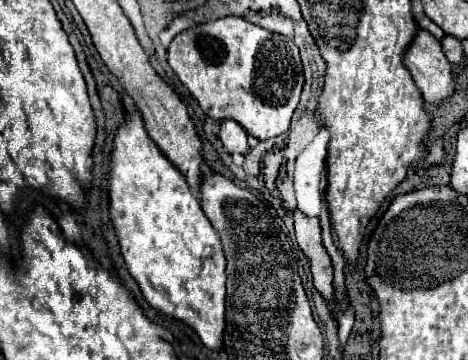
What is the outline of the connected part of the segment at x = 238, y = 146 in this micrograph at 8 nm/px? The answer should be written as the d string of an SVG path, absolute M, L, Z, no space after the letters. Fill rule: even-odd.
M223 120L219 128L219 140L227 148L227 152L245 154L247 152L247 132L235 120Z

